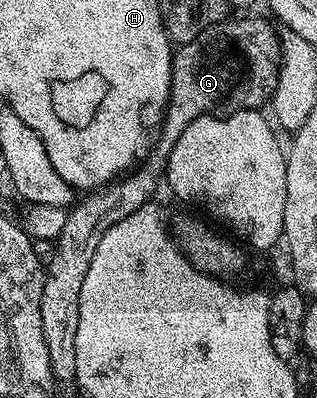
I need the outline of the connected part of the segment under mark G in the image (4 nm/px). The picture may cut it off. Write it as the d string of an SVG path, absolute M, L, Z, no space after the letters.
M241 17L238 21L233 21L234 19L226 19L215 23L211 27L207 27L205 33L200 33L195 39L191 39L191 43L180 46L174 52L173 55L173 74L171 75L171 91L169 92L169 105L165 109L165 116L162 117L159 126L159 132L155 137L155 144L152 146L151 152L144 158L143 163L136 166L135 172L132 175L122 176L120 179L96 190L90 192L88 195L76 202L69 209L69 214L67 215L67 223L63 223L63 229L58 235L55 244L52 246L53 258L47 261L47 268L45 269L45 282L43 283L43 295L41 296L41 302L39 303L39 315L43 315L43 339L47 343L47 355L51 359L51 371L53 372L54 378L58 382L69 381L72 382L75 378L75 331L79 331L79 295L81 294L81 288L83 287L83 279L87 275L87 271L91 267L91 259L95 259L95 251L99 247L99 239L103 239L103 235L107 235L107 231L111 227L115 227L115 223L119 223L119 219L127 219L127 215L131 215L135 211L139 211L139 207L150 204L153 192L157 189L157 180L160 182L162 180L163 174L165 172L165 164L169 161L169 156L171 151L175 147L175 143L179 139L179 135L183 135L183 131L187 131L187 127L195 119L200 117L224 117L230 113L238 113L244 109L255 109L260 110L262 108L261 104L268 102L273 96L275 87L277 86L277 76L281 70L281 39L278 30L273 30L274 22L272 20L264 21L261 17Z

